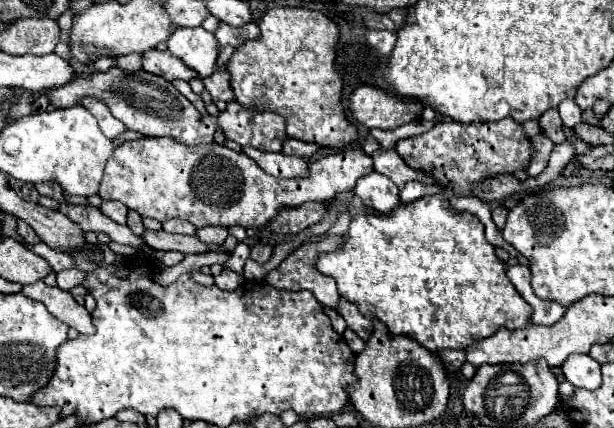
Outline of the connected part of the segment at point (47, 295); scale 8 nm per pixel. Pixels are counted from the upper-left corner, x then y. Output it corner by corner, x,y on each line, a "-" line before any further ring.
38,280
34,284
26,284
22,288
22,294
32,298
32,300
46,304
50,314
54,314
64,324
76,328
80,334
92,334
94,332
90,312
84,306
80,306
72,298
70,292
64,292
58,286
46,286
44,280

